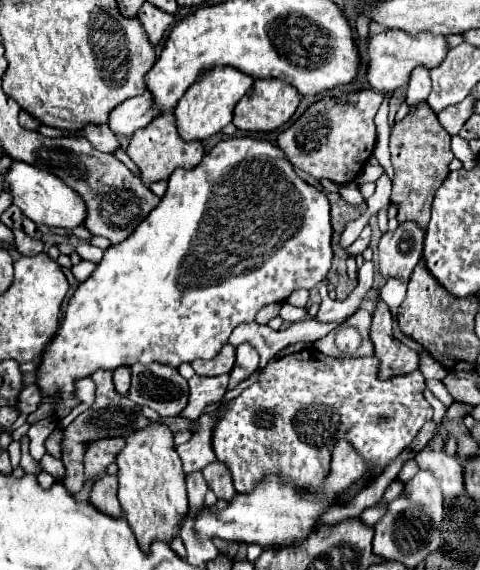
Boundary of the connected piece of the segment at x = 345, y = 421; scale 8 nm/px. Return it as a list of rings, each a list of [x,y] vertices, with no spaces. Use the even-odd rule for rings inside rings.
[[[309,347],[275,363],[267,363],[259,379],[247,387],[239,397],[219,407],[219,421],[213,425],[211,445],[217,461],[225,463],[231,471],[233,487],[237,493],[247,493],[263,475],[279,473],[287,479],[299,481],[303,487],[323,487],[331,463],[331,447],[339,439],[347,439],[355,449],[371,461],[377,471],[383,471],[401,451],[405,451],[419,429],[433,417],[431,405],[423,397],[425,377],[421,371],[411,375],[397,375],[395,379],[381,381],[377,377],[379,360],[375,357],[343,357],[333,359]]]

